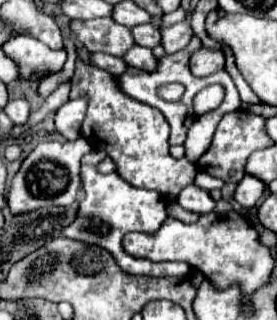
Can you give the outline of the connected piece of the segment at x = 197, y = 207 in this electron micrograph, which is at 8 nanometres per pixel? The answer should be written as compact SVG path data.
M189 185L187 189L183 189L183 193L179 193L177 203L187 209L193 211L197 215L205 215L205 213L213 213L215 211L215 201L211 199L211 195L195 185Z

